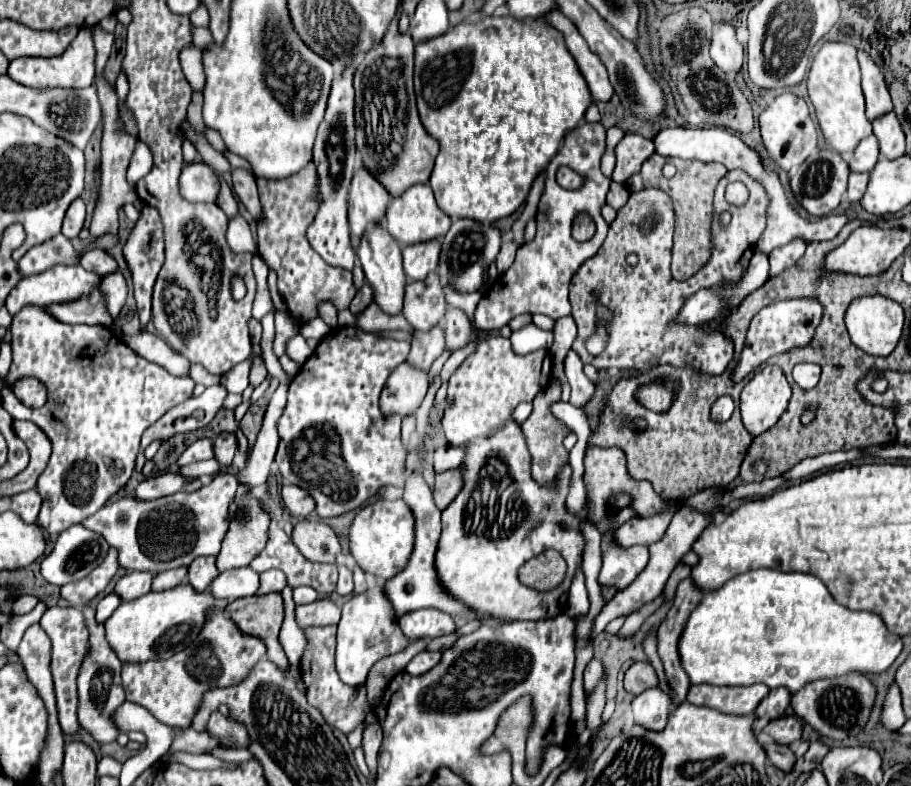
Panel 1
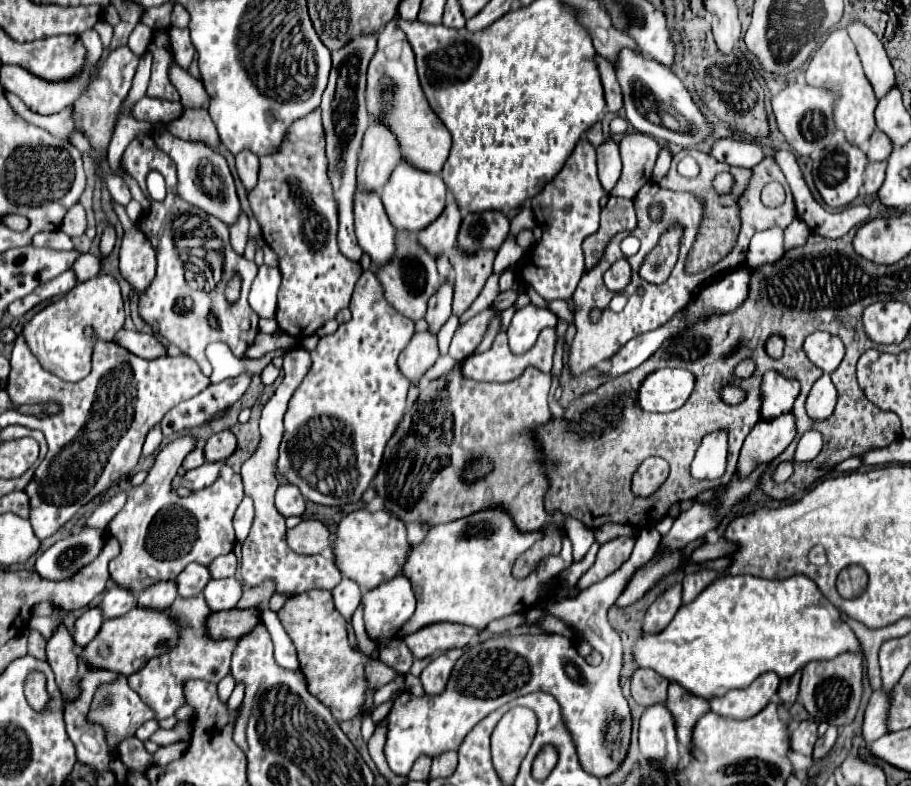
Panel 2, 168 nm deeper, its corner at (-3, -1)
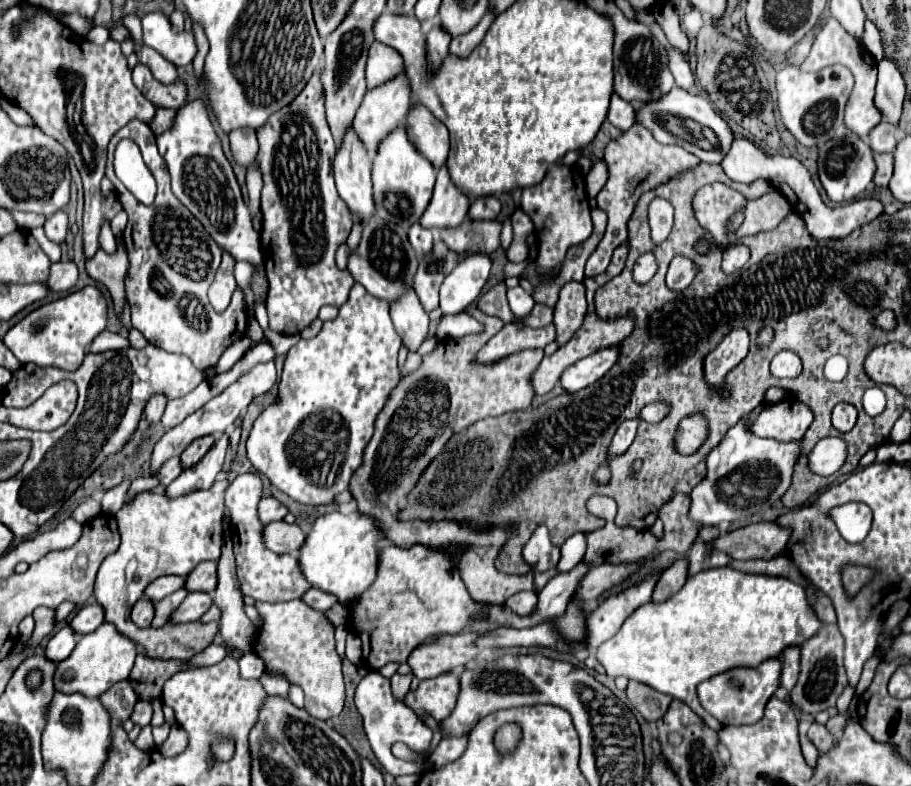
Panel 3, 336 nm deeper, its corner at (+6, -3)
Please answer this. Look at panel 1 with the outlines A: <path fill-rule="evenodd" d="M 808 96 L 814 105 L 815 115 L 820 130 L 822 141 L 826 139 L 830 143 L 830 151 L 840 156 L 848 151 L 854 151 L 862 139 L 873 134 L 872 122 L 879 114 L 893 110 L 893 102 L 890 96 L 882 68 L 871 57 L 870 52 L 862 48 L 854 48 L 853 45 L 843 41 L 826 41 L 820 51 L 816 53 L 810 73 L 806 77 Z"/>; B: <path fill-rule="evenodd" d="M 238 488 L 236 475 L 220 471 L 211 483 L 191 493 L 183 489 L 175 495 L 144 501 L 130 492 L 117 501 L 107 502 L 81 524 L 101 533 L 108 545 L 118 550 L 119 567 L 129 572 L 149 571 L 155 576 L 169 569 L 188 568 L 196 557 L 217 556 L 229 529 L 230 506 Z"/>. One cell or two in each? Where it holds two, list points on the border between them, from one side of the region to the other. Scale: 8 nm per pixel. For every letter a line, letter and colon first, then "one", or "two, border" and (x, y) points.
A: two, border (857, 49), (856, 60), (860, 71), (864, 111), (871, 122)
B: one

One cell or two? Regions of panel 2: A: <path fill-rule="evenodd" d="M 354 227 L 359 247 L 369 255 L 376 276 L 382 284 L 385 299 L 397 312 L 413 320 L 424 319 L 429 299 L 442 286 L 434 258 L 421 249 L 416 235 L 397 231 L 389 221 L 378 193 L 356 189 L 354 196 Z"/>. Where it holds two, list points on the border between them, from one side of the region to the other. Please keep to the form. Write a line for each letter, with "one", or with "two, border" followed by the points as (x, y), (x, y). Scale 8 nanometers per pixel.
A: two, border (398, 231), (395, 238), (395, 255), (385, 265), (375, 268)

